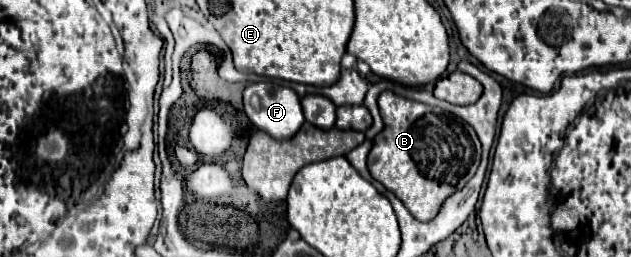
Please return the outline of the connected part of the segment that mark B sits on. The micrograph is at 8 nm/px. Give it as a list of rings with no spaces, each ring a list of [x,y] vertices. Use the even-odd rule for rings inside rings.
[[[385,91],[379,95],[379,109],[381,109],[381,117],[385,121],[385,129],[381,131],[381,135],[375,137],[373,149],[367,157],[369,173],[373,179],[377,179],[389,191],[393,191],[415,219],[431,221],[439,213],[437,193],[441,193],[443,199],[447,199],[455,191],[463,189],[465,183],[475,175],[479,159],[481,159],[481,143],[479,143],[473,127],[469,123],[465,123],[463,119],[453,117],[449,111],[443,111],[439,107],[431,107],[425,103],[417,103],[417,101],[399,97],[391,91]]]

